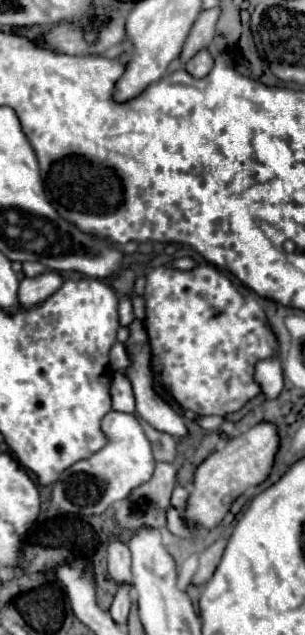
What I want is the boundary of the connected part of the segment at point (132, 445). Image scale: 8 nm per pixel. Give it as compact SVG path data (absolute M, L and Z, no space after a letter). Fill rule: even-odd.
M109 411L101 423L103 433L107 435L107 445L93 453L89 459L77 461L71 465L61 481L53 485L53 503L67 513L73 515L99 515L111 503L125 499L135 487L149 481L155 469L155 459L151 451L151 443L137 419L135 413Z

